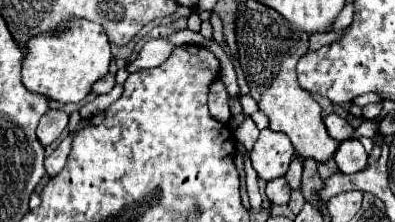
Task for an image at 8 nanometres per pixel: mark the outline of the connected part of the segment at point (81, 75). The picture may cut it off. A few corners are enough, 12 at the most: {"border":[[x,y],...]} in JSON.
{"border":[[76,20],[28,42],[22,82],[82,102],[108,74],[102,26]]}

